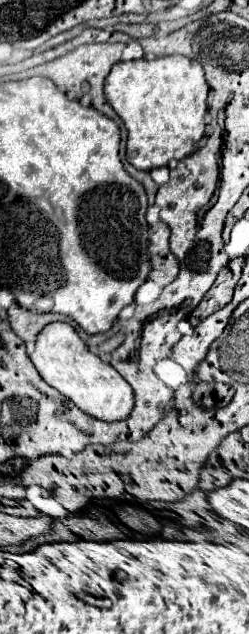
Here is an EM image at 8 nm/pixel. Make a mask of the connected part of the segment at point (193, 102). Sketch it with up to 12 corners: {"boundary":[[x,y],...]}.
{"boundary":[[186,56],[116,62],[108,104],[138,170],[186,158],[208,84]]}

